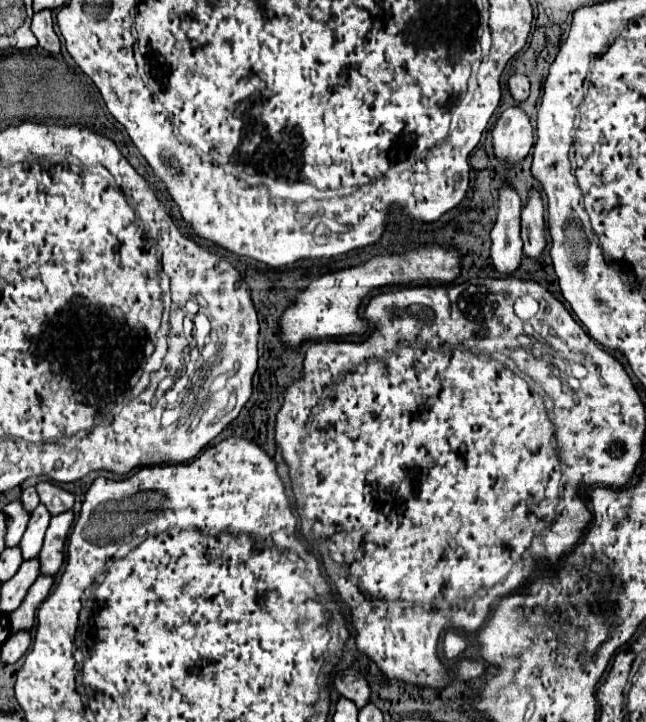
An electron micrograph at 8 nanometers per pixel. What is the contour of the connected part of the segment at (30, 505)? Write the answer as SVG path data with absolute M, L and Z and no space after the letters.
M26 488L22 492L22 496L20 496L20 502L22 502L22 506L24 506L26 512L34 512L34 508L40 504L38 494L36 494L36 488Z

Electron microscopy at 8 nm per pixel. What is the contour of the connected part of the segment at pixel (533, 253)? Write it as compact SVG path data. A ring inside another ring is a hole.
M530 190L530 200L522 208L522 238L524 238L524 254L532 260L538 260L546 248L546 224L544 224L544 208L542 198L536 190Z

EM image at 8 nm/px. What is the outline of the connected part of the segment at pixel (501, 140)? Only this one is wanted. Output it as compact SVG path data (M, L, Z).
M508 108L492 130L494 156L500 162L518 164L532 148L532 126L528 116L518 108Z

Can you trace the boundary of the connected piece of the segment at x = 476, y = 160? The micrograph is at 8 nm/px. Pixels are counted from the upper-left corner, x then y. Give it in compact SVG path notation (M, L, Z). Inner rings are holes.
M479 148L478 151L472 155L470 159L470 166L475 170L480 171L486 168L488 159L489 157L484 148Z

